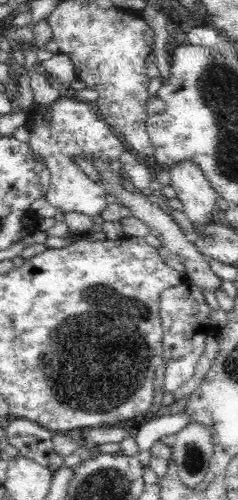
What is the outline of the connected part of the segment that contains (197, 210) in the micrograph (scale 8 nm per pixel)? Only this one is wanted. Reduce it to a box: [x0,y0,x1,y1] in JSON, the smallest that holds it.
[170,161,219,226]

